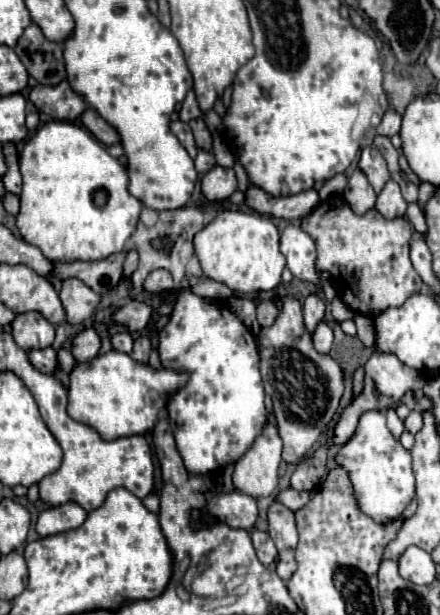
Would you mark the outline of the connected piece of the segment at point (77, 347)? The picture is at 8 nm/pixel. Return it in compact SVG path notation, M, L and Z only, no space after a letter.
M85 329L73 339L71 353L77 361L89 361L99 353L99 347L101 347L101 341L95 329Z

